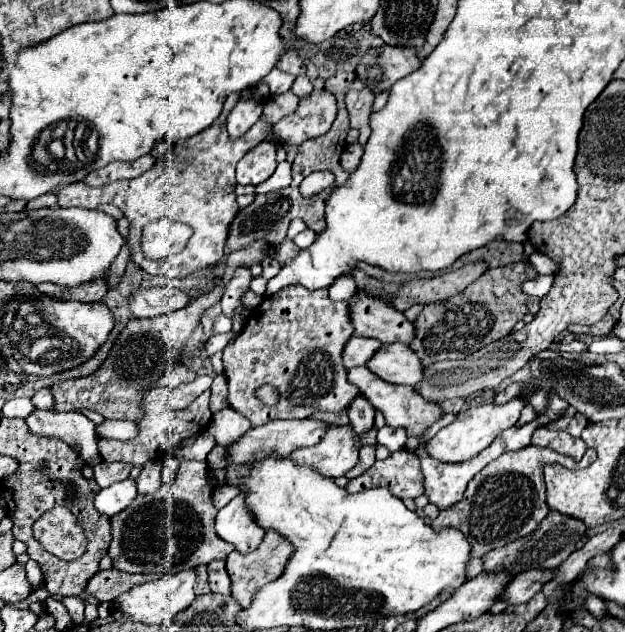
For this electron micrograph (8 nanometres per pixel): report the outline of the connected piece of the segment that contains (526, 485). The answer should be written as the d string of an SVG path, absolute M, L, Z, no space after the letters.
M527 446L523 450L503 454L495 458L485 470L481 470L473 478L473 482L469 482L463 502L459 502L459 506L453 506L451 510L439 512L437 520L433 520L431 526L437 532L443 528L461 530L471 544L471 558L479 558L491 552L493 548L501 548L517 538L535 532L541 520L549 514L545 502L545 482L543 482L543 466L547 462L559 462L569 470L587 468L589 464L595 462L595 450L588 448L581 462L575 462L573 458L555 454L553 450L539 446Z

